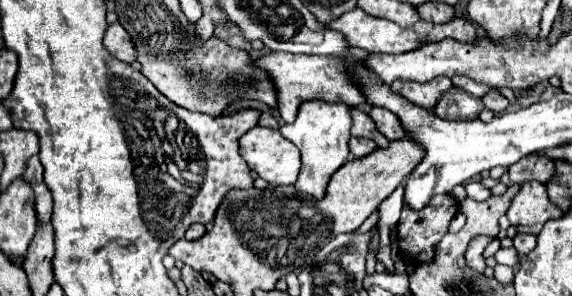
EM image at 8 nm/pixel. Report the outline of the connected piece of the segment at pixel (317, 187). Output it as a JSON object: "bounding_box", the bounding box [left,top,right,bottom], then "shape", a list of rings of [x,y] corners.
{"bounding_box":[278,100,352,200],"shape":[[[322,100],[304,102],[298,110],[298,118],[294,120],[294,124],[284,124],[278,128],[282,132],[282,136],[288,138],[290,142],[294,142],[302,154],[300,176],[294,184],[294,188],[298,192],[306,192],[306,194],[314,196],[316,200],[324,198],[330,176],[346,162],[346,156],[350,152],[348,140],[350,140],[350,126],[352,126],[348,108],[350,106],[342,104],[342,102],[334,102],[334,104],[322,102]]]}

